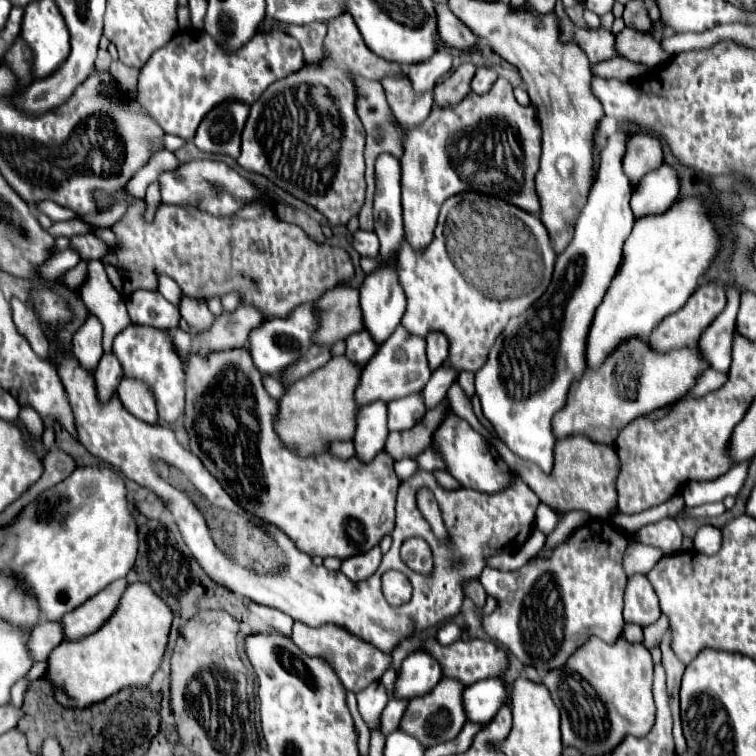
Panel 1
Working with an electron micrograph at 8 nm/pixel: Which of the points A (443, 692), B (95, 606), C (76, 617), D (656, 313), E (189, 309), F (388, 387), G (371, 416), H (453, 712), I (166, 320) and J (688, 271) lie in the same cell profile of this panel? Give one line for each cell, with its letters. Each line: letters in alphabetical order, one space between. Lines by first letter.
A H
B C
D J
E
F
G
I

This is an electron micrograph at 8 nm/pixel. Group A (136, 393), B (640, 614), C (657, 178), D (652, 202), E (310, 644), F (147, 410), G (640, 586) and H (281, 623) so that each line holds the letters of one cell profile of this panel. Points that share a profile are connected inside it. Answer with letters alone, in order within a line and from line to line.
A F
B G
C D
E
H

